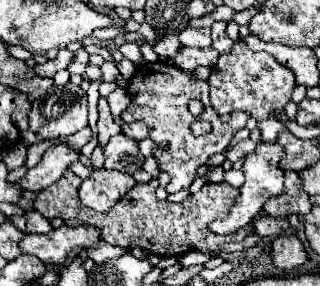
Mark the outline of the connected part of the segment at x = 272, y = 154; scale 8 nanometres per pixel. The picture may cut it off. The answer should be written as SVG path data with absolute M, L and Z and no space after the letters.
M273 141L273 143L259 143L255 153L253 155L247 155L245 157L245 163L243 163L243 173L245 173L245 183L243 187L239 189L239 199L235 201L233 209L231 209L231 215L229 219L223 219L223 221L213 221L211 223L211 231L219 233L219 235L229 235L229 233L235 233L237 229L241 229L243 225L247 225L257 213L263 211L263 205L267 199L271 197L277 197L285 191L285 183L283 183L283 169L279 167L279 161L285 157L285 151L283 147Z

